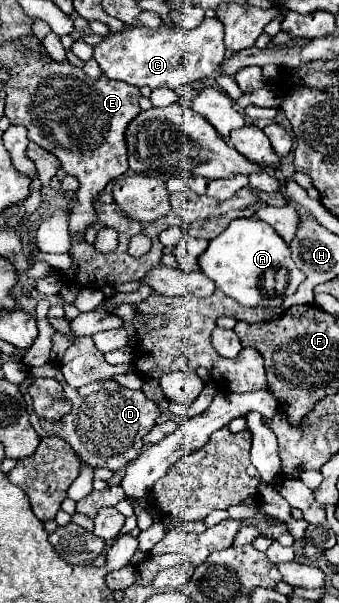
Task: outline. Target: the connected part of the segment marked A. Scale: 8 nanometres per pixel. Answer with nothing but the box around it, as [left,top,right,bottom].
[198,218,304,306]

